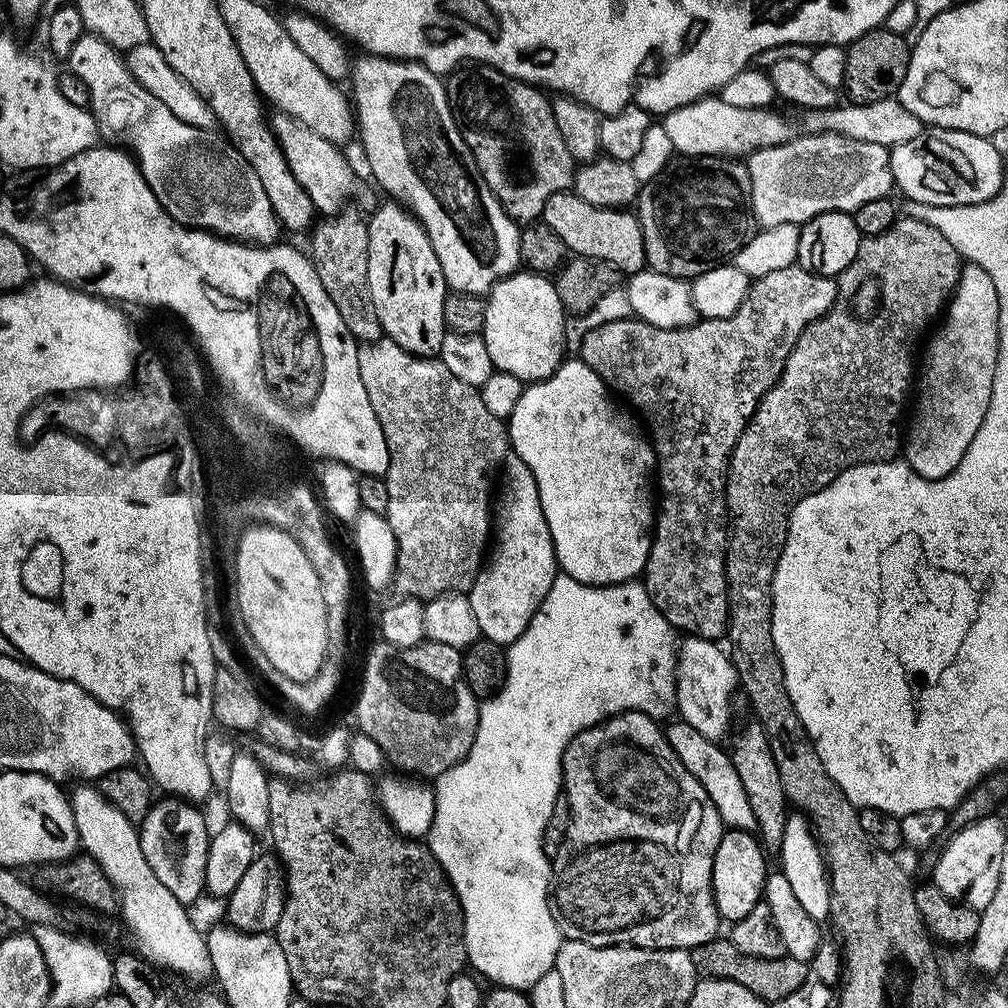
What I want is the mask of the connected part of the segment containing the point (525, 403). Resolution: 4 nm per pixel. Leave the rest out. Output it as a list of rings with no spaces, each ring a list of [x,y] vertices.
[[[568,358],[552,375],[547,376],[544,380],[529,383],[525,387],[522,398],[518,398],[518,406],[514,406],[514,414],[506,421],[511,451],[518,458],[522,458],[522,462],[526,462],[526,466],[530,466],[530,470],[538,482],[538,494],[542,498],[542,514],[546,518],[546,526],[550,526],[550,538],[554,542],[559,571],[583,584],[621,584],[627,580],[637,579],[643,573],[652,545],[656,449],[652,447],[651,439],[642,431],[637,417],[631,411],[623,412],[615,402],[617,403],[610,395],[608,385],[602,382],[602,378],[598,378],[598,374],[594,374],[594,370],[590,370],[590,366],[586,366],[584,361],[579,358]]]

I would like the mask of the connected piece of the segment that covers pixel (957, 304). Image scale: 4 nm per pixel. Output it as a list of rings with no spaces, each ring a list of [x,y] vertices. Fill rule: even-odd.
[[[968,262],[960,269],[960,281],[956,284],[951,300],[946,305],[942,321],[944,325],[931,333],[932,341],[924,352],[924,369],[919,369],[920,385],[915,385],[916,414],[912,426],[902,440],[903,459],[927,480],[941,480],[956,469],[958,462],[966,454],[970,442],[974,442],[974,434],[978,434],[978,426],[982,426],[982,418],[986,418],[986,406],[990,406],[990,394],[994,386],[994,370],[998,362],[998,346],[1000,331],[998,330],[998,290],[994,290],[994,282],[986,270],[977,264]]]

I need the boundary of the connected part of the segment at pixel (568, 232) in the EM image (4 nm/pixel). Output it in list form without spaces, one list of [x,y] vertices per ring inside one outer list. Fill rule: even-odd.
[[[555,192],[546,202],[542,222],[562,238],[569,253],[588,256],[591,260],[605,260],[617,273],[633,274],[646,268],[646,246],[643,242],[642,226],[638,217],[628,210],[599,208],[582,202],[576,193]]]

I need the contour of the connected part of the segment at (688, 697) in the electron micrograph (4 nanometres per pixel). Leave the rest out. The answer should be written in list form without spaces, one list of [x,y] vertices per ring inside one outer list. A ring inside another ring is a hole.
[[[685,635],[679,641],[676,653],[676,707],[680,712],[679,719],[683,723],[694,726],[698,734],[706,734],[706,738],[717,742],[723,741],[729,735],[728,723],[732,720],[732,695],[738,692],[736,668],[732,664],[732,657],[717,641],[703,640],[701,636]]]

